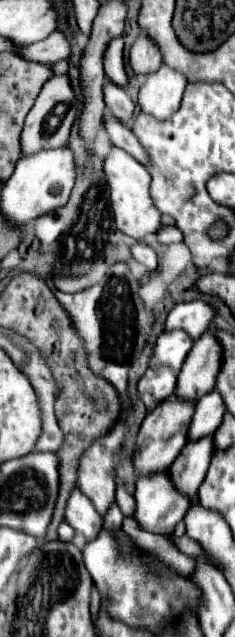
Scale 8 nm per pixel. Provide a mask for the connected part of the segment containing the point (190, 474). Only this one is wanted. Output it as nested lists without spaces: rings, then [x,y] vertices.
[[[213,435],[203,437],[195,443],[187,443],[167,469],[167,475],[173,481],[175,489],[179,489],[179,493],[187,495],[189,499],[197,495],[197,489],[207,473],[207,465],[211,459],[211,445]]]

